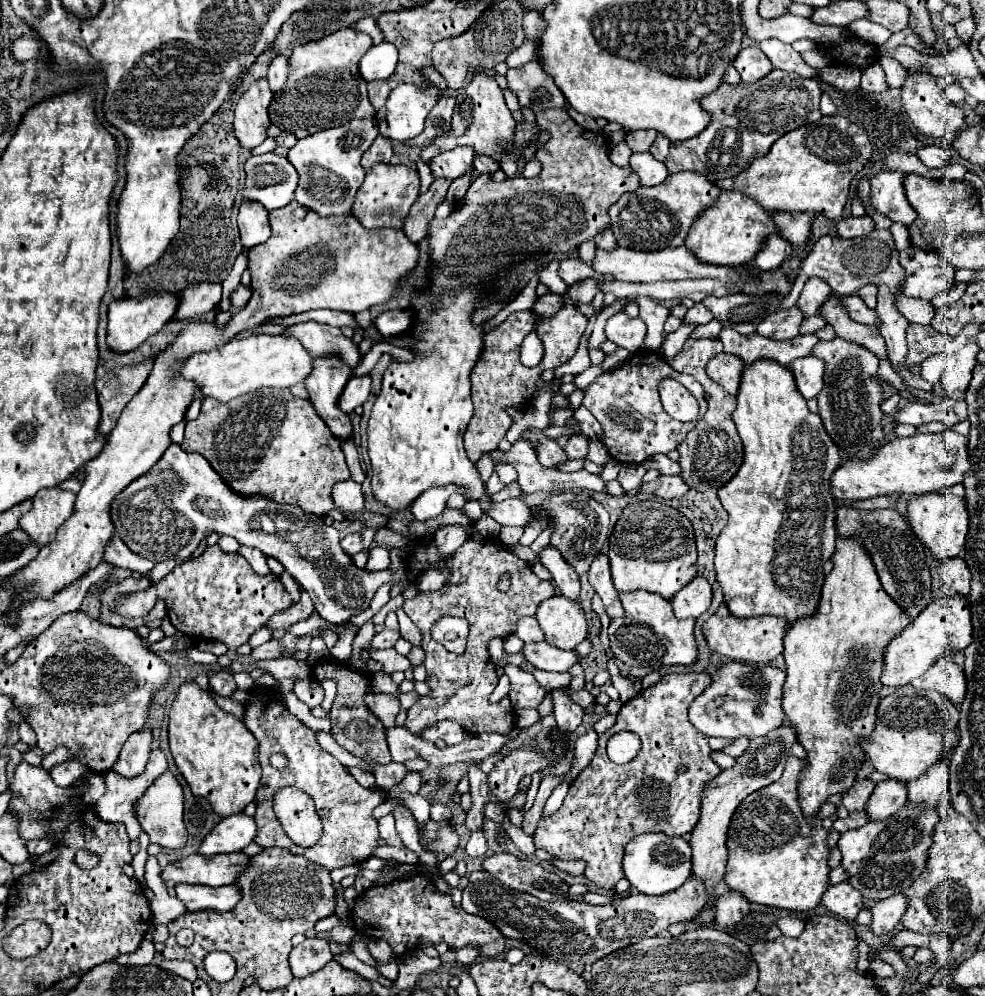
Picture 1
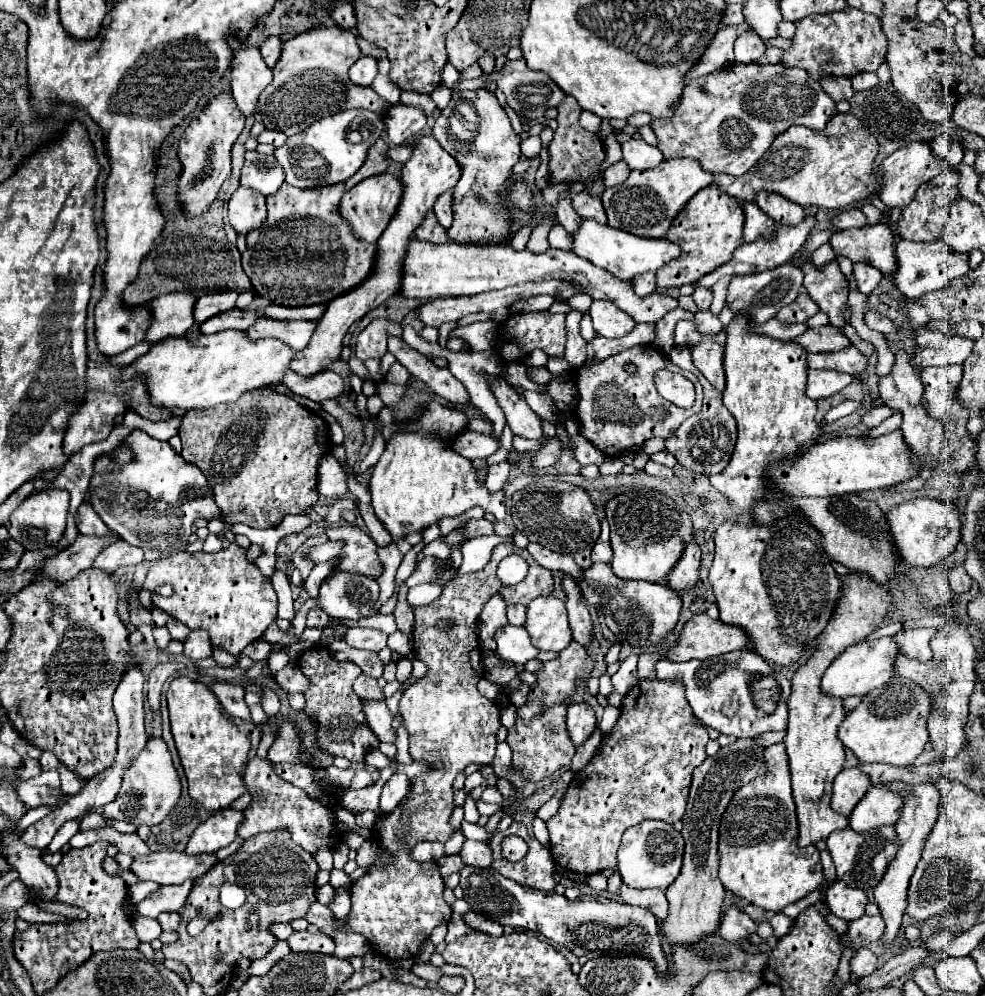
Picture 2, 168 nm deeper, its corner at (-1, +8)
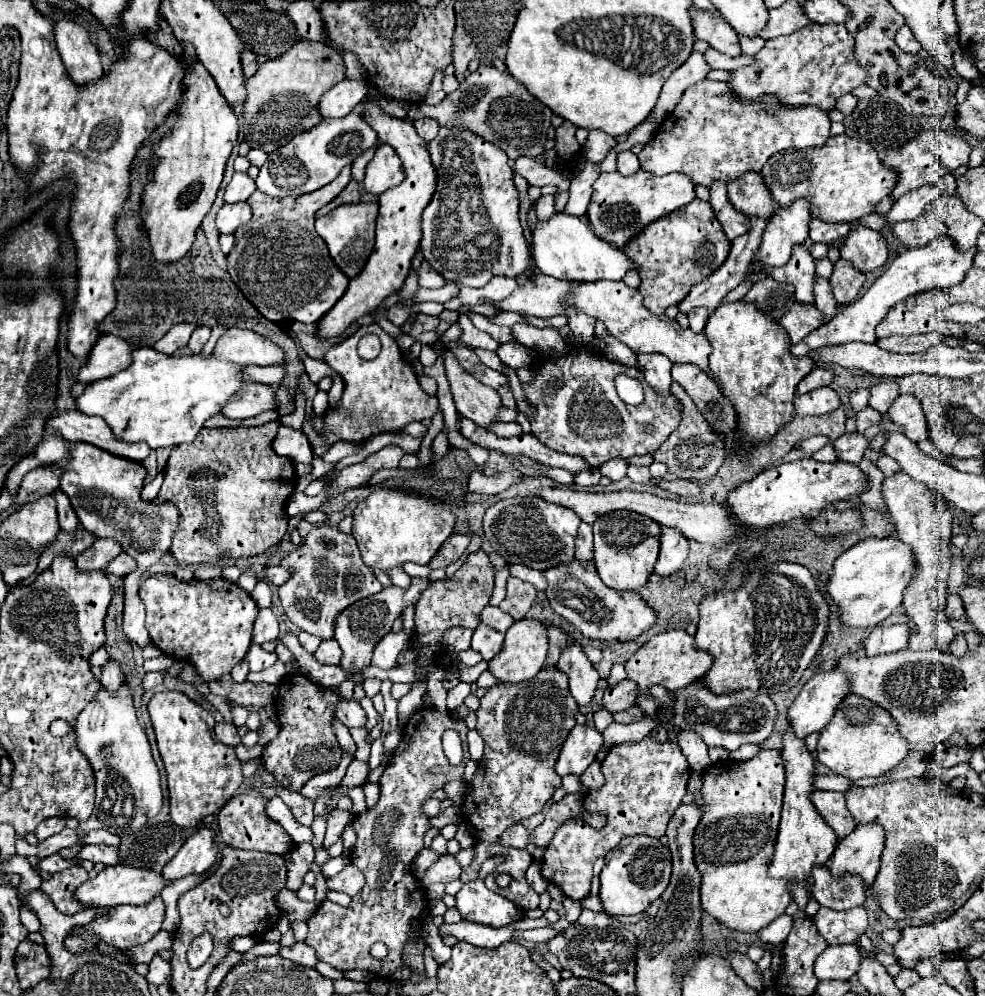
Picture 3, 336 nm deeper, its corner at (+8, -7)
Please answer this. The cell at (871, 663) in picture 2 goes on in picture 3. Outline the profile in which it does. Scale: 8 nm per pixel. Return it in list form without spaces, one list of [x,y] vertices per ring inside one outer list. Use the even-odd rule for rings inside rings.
[[[841,670],[815,674],[787,710],[787,722],[797,738],[807,738],[829,724],[837,706],[851,692]]]

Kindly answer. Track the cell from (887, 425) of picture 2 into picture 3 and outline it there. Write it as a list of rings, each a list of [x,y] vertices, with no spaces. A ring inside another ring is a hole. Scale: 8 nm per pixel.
[[[827,444],[827,446],[823,446],[821,450],[817,450],[817,452],[813,454],[813,458],[817,458],[819,462],[831,462],[831,460],[837,460],[837,452],[835,452],[833,444]]]

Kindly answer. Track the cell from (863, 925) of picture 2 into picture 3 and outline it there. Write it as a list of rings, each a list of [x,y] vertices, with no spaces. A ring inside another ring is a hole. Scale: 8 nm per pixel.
[[[857,944],[827,946],[815,960],[813,972],[819,980],[849,980],[853,974],[857,974],[859,964],[861,956]]]

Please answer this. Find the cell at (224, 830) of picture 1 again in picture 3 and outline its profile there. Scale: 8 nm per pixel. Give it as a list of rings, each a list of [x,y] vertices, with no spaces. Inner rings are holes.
[[[201,828],[197,834],[185,840],[185,844],[179,848],[179,852],[165,864],[161,874],[167,880],[179,880],[189,874],[203,874],[207,868],[211,868],[217,860],[217,842],[215,832],[209,828]]]

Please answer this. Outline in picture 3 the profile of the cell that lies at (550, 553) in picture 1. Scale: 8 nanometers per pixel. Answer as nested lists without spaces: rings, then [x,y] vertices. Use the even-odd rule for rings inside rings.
[[[575,642],[567,650],[563,650],[557,668],[561,668],[569,676],[569,690],[571,690],[571,696],[575,698],[577,706],[579,708],[589,706],[591,698],[595,696],[595,690],[597,690],[599,674],[593,668],[593,664],[589,662],[589,658],[583,654],[579,642]]]

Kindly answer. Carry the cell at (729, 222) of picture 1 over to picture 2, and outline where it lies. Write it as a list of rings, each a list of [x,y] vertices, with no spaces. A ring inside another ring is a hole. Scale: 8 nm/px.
[[[716,185],[700,189],[674,219],[666,239],[678,243],[682,247],[680,259],[666,263],[656,271],[658,287],[682,287],[686,283],[696,283],[704,273],[714,271],[716,267],[730,261],[734,249],[742,245],[742,229],[744,229],[744,213],[742,205],[736,197],[722,193]]]

